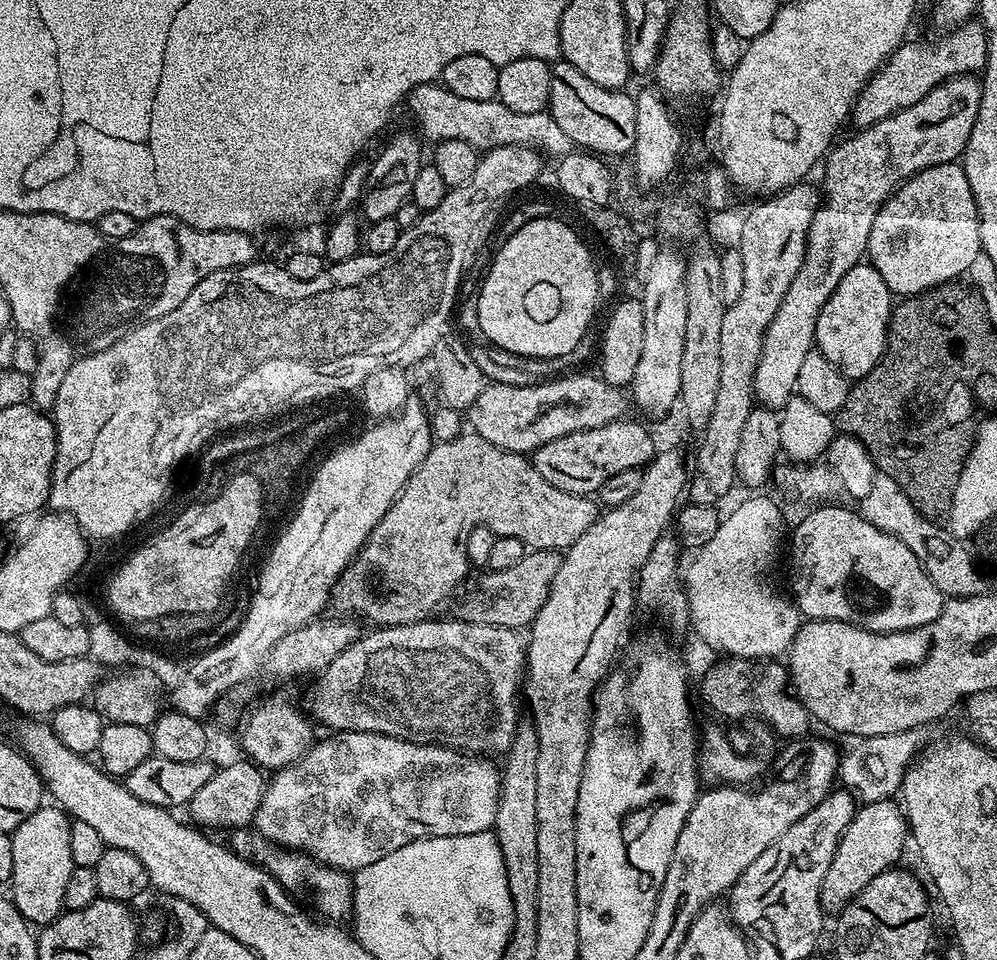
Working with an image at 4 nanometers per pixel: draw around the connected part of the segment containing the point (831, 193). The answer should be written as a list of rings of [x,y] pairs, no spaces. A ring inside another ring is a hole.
[[[975,75],[944,80],[914,106],[898,110],[874,126],[853,131],[853,136],[841,139],[829,151],[822,164],[822,199],[808,227],[804,261],[782,298],[782,306],[778,306],[778,314],[764,331],[764,350],[752,383],[755,399],[763,407],[782,409],[796,392],[798,370],[816,343],[818,314],[838,290],[838,282],[865,259],[870,226],[874,226],[880,207],[914,174],[963,157],[974,118],[978,118],[980,86]]]

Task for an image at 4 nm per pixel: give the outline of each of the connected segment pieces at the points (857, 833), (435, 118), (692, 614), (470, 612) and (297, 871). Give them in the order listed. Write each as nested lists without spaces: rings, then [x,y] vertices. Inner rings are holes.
[[[895,799],[861,803],[850,826],[846,826],[846,834],[842,834],[842,842],[838,842],[838,850],[834,850],[834,862],[830,862],[826,878],[822,878],[820,901],[825,913],[838,914],[856,897],[862,886],[886,869],[897,867],[901,863],[904,843],[907,845],[909,840],[908,821],[903,807]]]
[[[436,82],[416,85],[406,97],[406,108],[407,104],[420,127],[419,135],[425,141],[439,142],[458,138],[478,150],[521,144],[544,154],[549,152],[553,158],[563,156],[570,148],[566,134],[562,134],[558,122],[554,122],[551,112],[547,110],[538,114],[514,114],[514,110],[510,110],[510,106],[498,98],[486,102],[470,102],[470,98],[458,98],[458,94],[450,94],[450,90]]]
[[[752,494],[732,513],[725,515],[718,526],[718,534],[695,553],[692,565],[682,576],[684,591],[688,593],[688,618],[691,631],[700,635],[704,644],[725,657],[744,656],[747,660],[780,658],[792,647],[792,639],[798,634],[802,617],[800,609],[787,595],[780,593],[776,585],[776,559],[780,556],[780,543],[785,543],[784,516],[780,508],[768,496]]]
[[[548,548],[542,549],[541,552],[528,550],[525,551],[522,562],[518,562],[518,566],[510,566],[507,570],[497,572],[485,571],[484,577],[457,602],[455,619],[513,630],[527,629],[538,610],[542,610],[550,594],[554,574],[558,574],[562,556],[559,551],[556,552],[551,552]]]
[[[236,830],[231,833],[231,836],[230,847],[233,852],[246,860],[252,861],[253,864],[261,865],[264,871],[269,872],[282,885],[284,891],[293,897],[305,896],[313,904],[311,907],[323,919],[329,922],[340,922],[343,921],[343,916],[345,919],[351,913],[353,881],[350,879],[349,873],[319,864],[311,856],[269,846],[267,843],[261,842],[257,833],[252,830]]]

